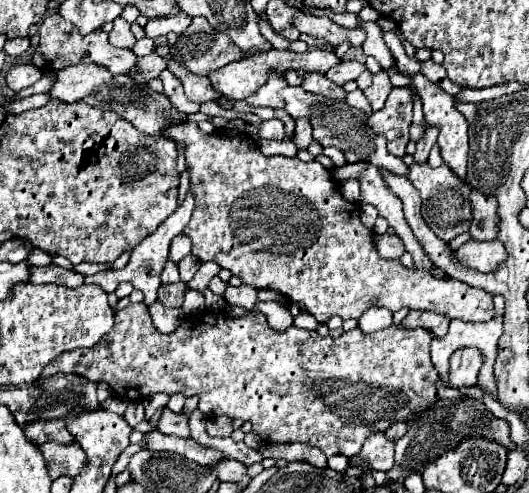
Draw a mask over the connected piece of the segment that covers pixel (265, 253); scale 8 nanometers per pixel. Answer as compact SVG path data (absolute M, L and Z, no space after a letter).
M168 121L162 127L162 135L176 141L176 143L184 143L184 157L186 157L186 167L190 173L190 191L194 195L194 213L192 219L188 223L188 227L184 227L182 233L186 233L192 239L192 255L198 261L216 261L222 269L228 269L232 275L240 277L242 283L258 287L258 289L274 289L280 291L282 295L286 295L288 299L292 299L294 303L304 303L308 313L312 313L316 317L316 321L324 323L328 321L332 315L338 315L342 319L358 319L366 309L370 307L386 307L392 313L396 313L402 307L408 309L422 309L422 311L444 311L444 315L448 315L450 319L460 319L460 321L490 321L494 317L494 305L492 305L492 295L474 287L468 287L462 281L456 279L436 279L432 277L428 271L422 269L406 269L398 259L382 259L376 251L374 245L374 231L364 227L360 221L360 213L358 213L358 205L352 201L346 201L338 189L338 185L334 183L334 179L330 177L330 171L324 169L320 163L310 161L310 163L302 163L298 157L284 157L284 155L274 155L268 157L264 155L256 141L242 133L228 133L228 131L214 131L214 133L204 133L198 129L196 123L192 121Z

